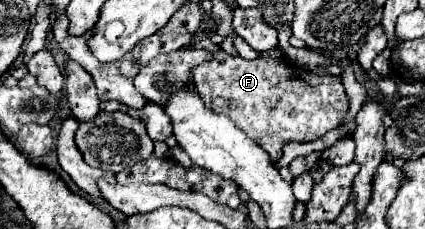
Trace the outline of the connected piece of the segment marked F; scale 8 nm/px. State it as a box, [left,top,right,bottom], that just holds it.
[192,46,350,162]

